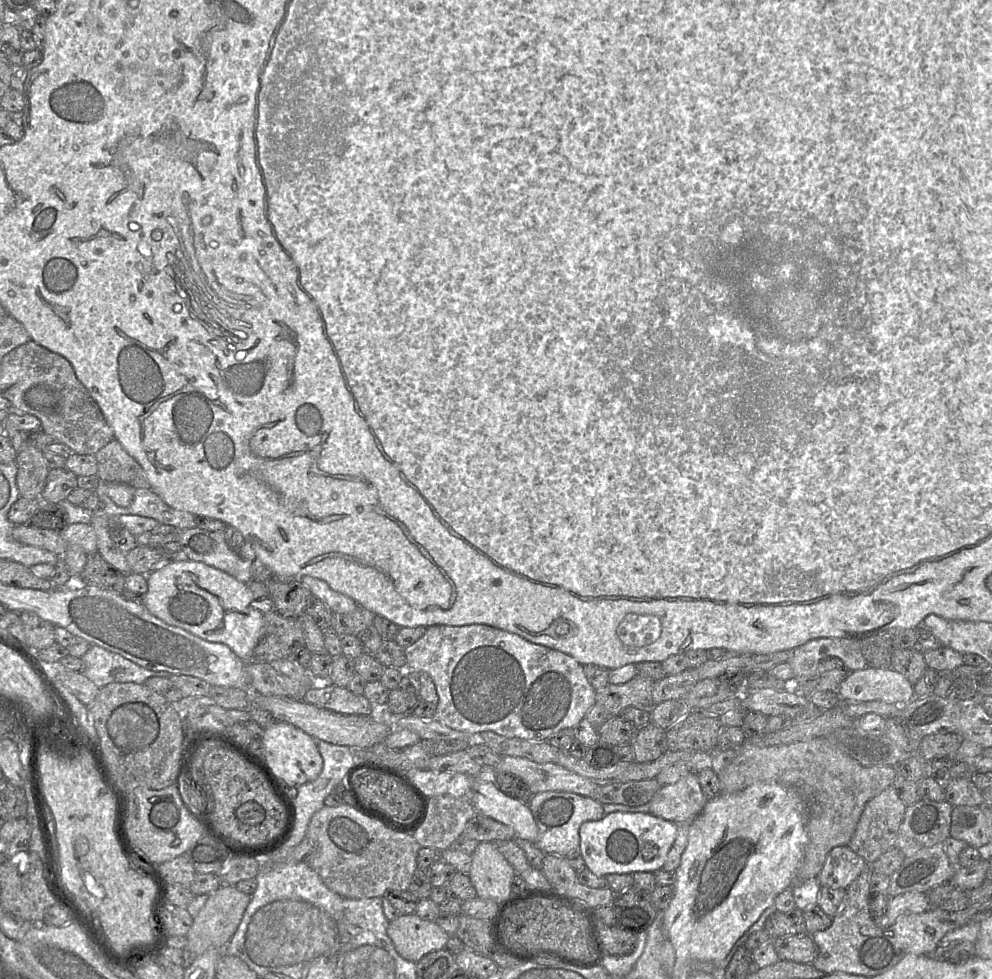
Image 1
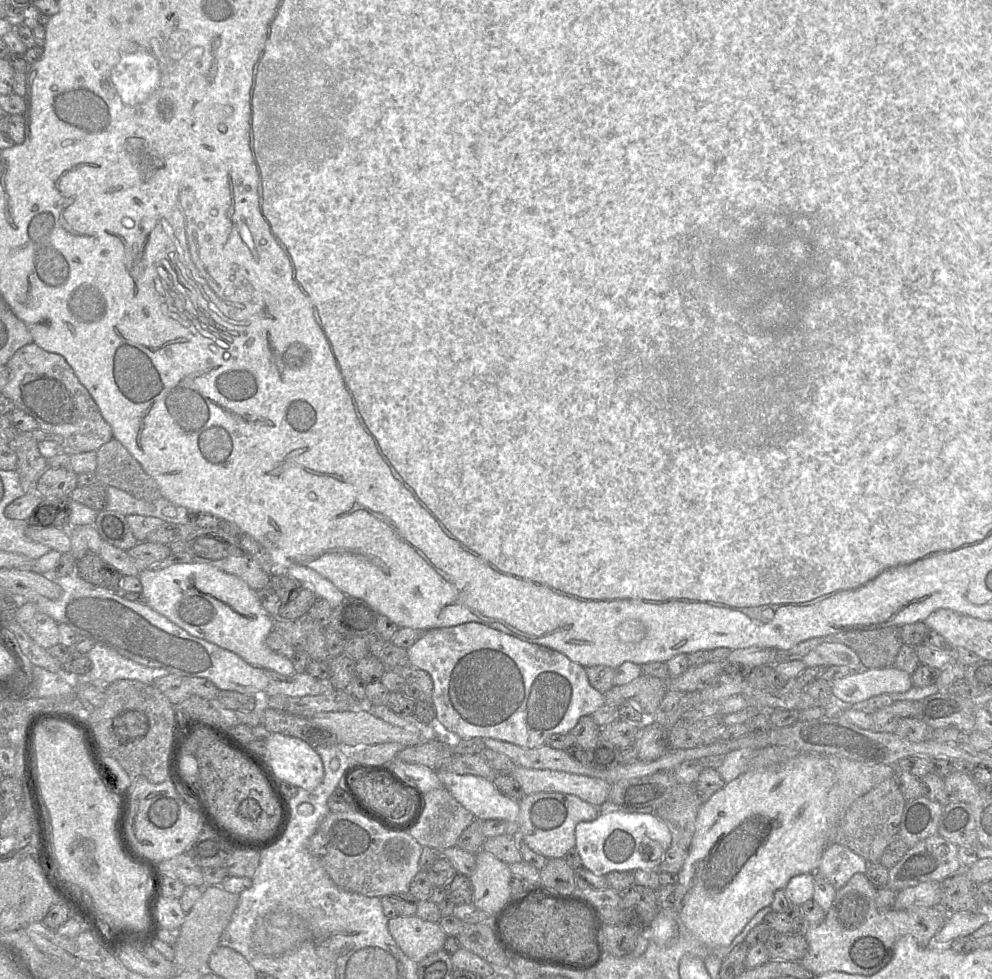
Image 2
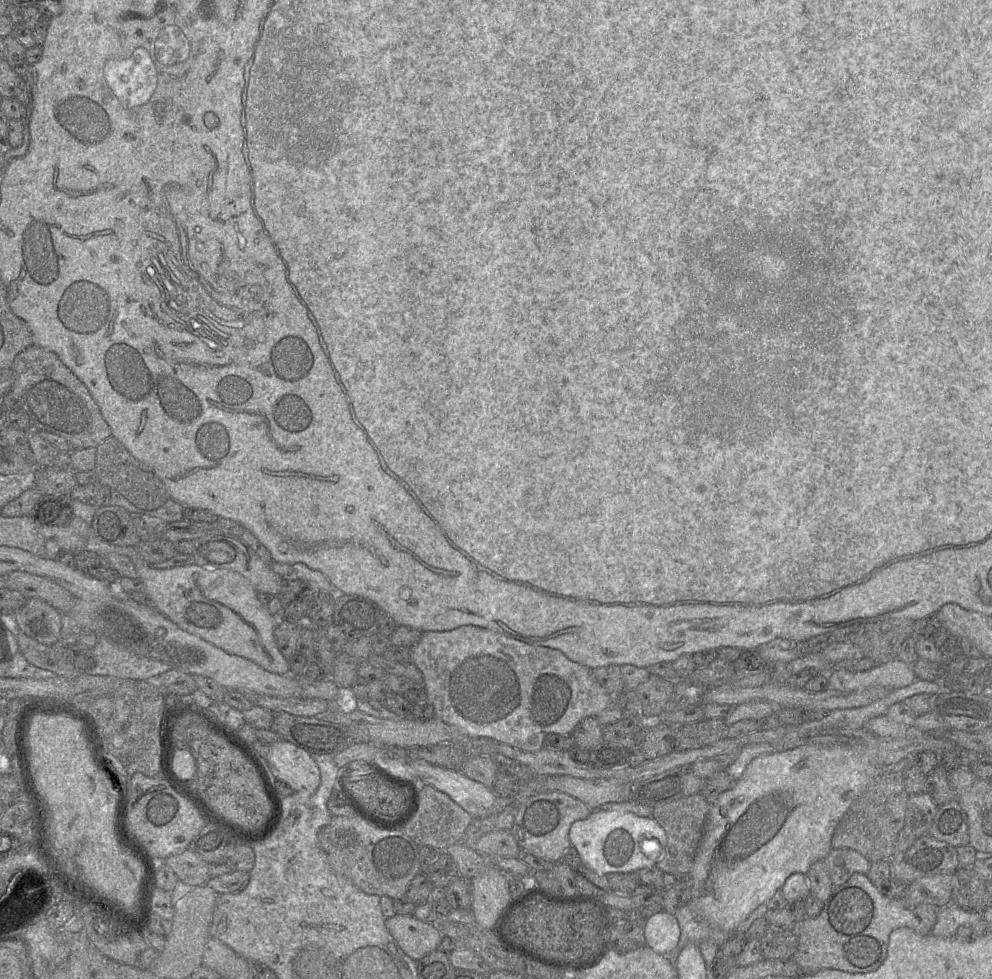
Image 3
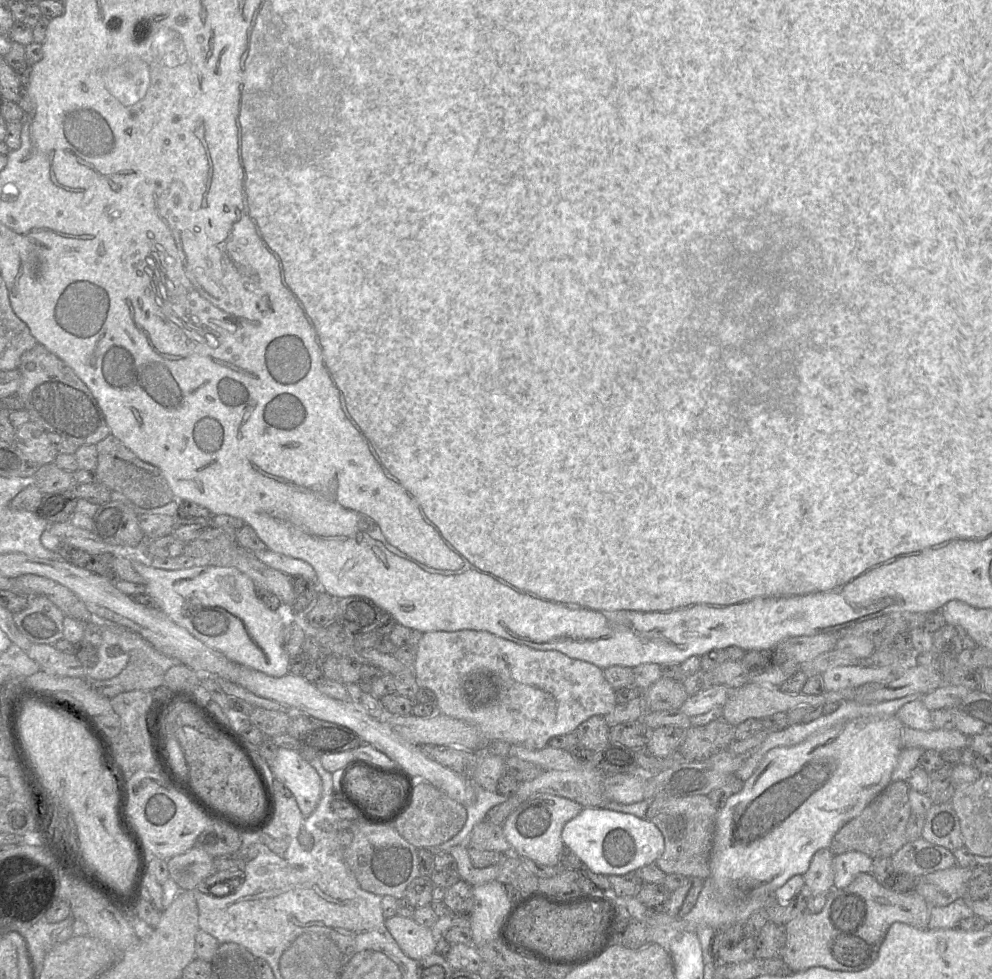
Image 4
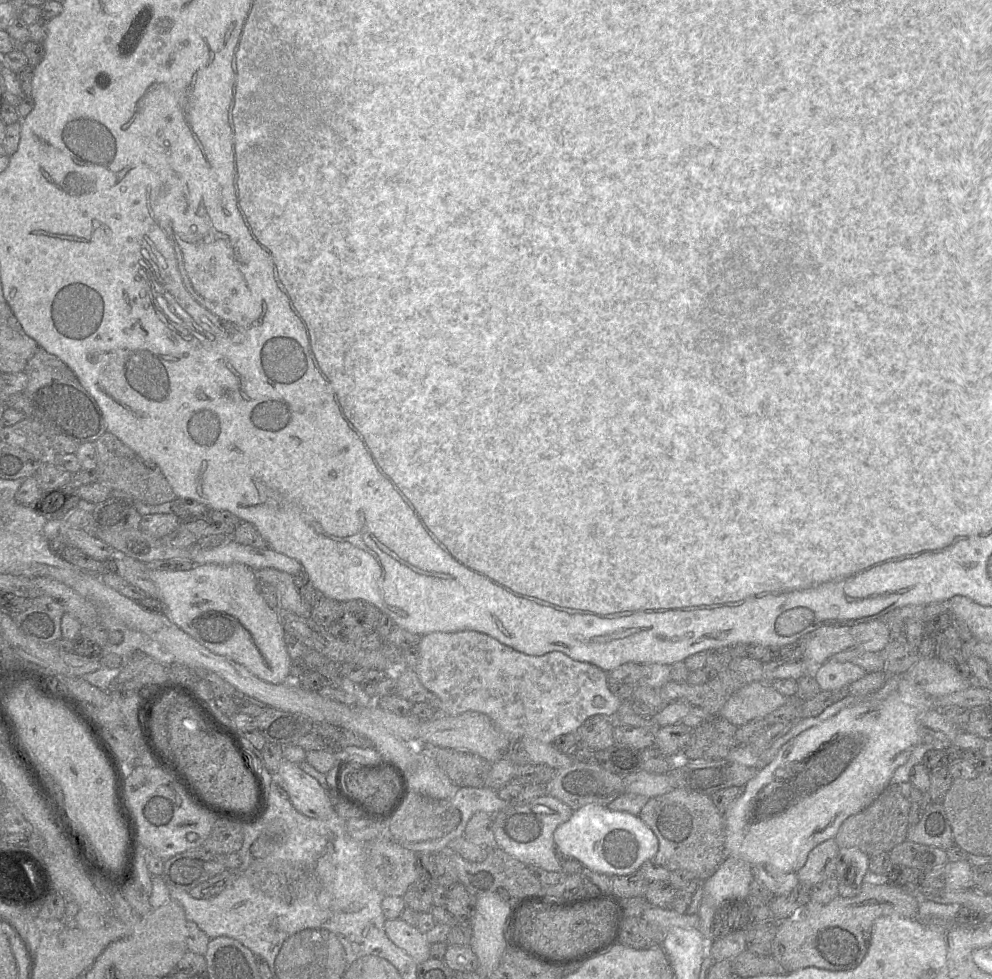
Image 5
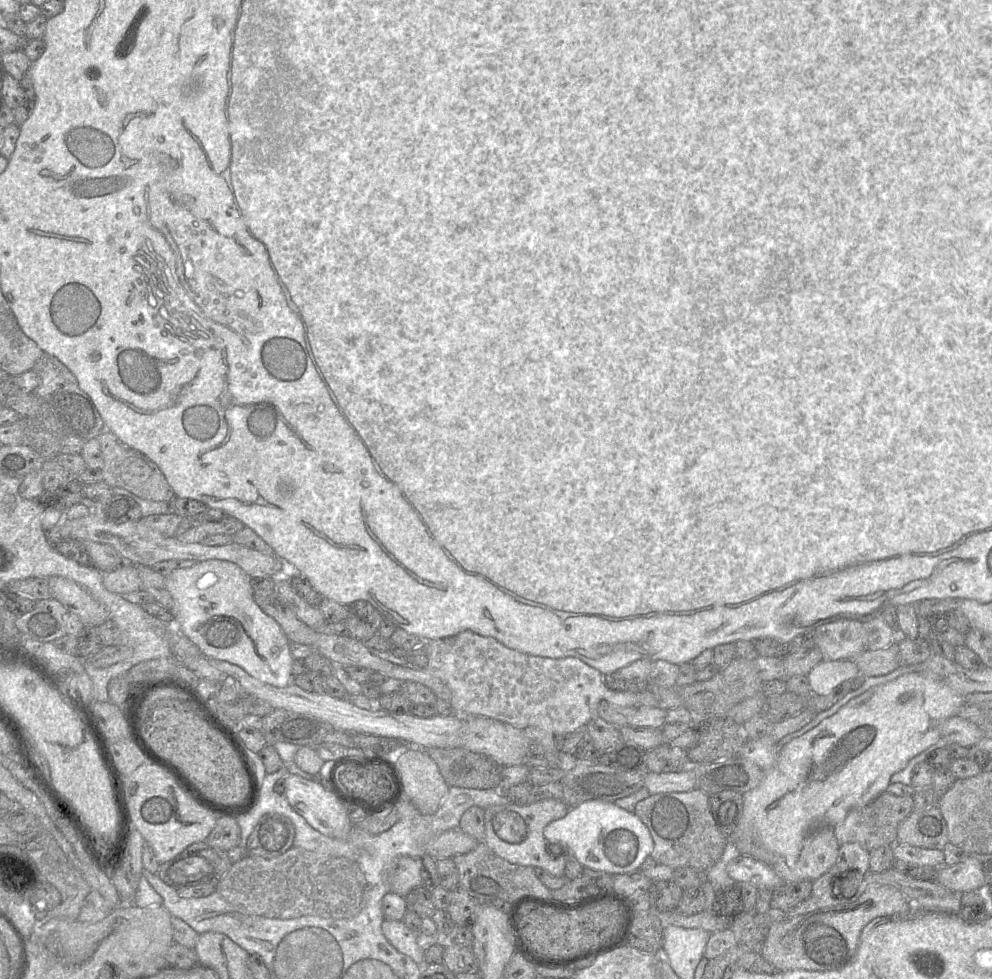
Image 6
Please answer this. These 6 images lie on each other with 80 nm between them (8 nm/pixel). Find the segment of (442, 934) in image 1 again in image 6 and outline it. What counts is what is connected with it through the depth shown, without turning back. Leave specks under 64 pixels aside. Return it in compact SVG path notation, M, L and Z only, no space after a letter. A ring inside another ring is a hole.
M385 919L382 923L382 932L390 944L402 954L410 957L415 963L424 963L424 951L417 944L417 936L408 929L402 921Z

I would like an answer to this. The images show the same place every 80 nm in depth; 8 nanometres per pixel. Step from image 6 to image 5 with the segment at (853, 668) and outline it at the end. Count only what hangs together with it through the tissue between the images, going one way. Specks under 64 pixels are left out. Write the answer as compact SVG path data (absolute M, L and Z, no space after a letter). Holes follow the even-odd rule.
M830 659L818 666L813 672L821 691L837 690L861 679L866 674L867 672L859 665Z

